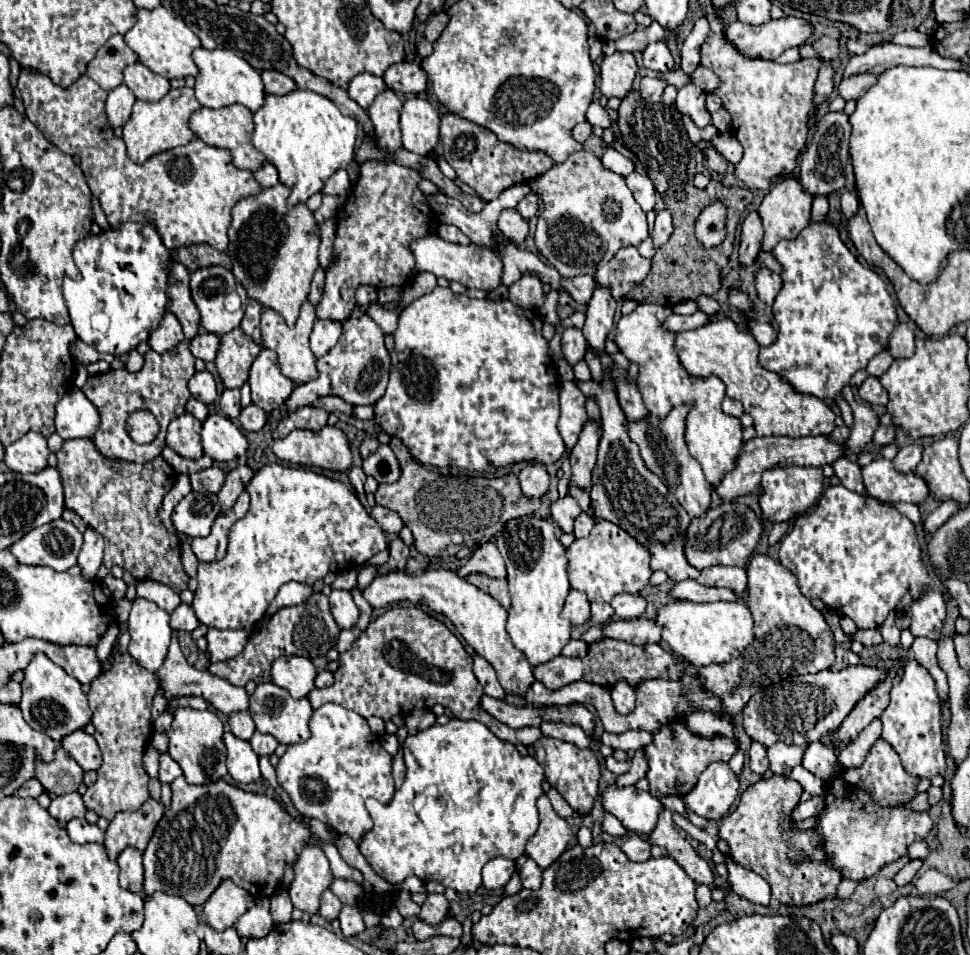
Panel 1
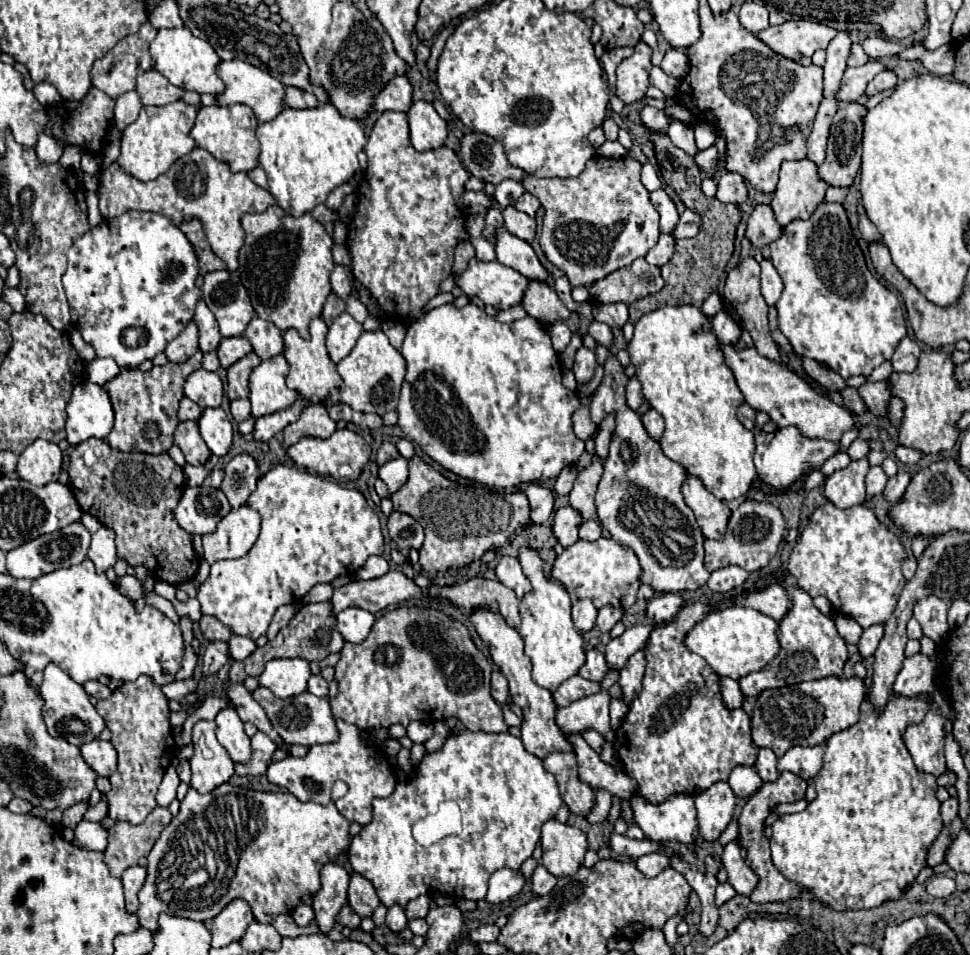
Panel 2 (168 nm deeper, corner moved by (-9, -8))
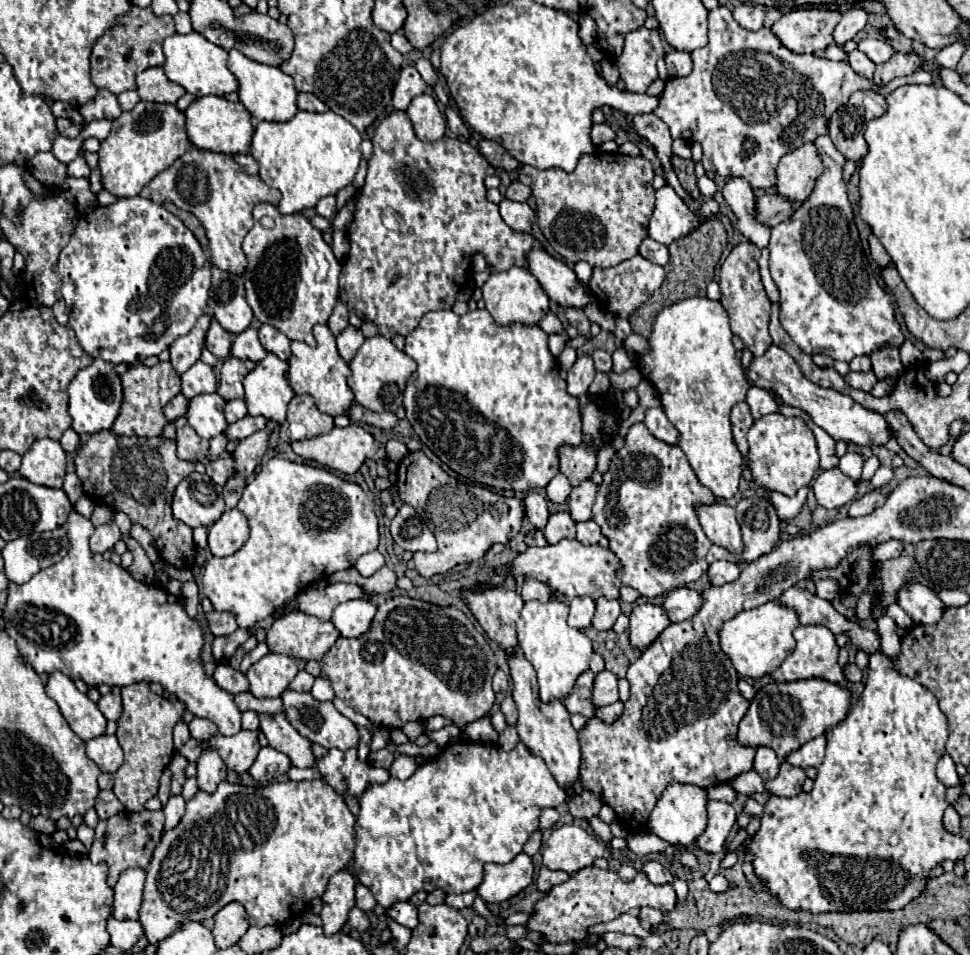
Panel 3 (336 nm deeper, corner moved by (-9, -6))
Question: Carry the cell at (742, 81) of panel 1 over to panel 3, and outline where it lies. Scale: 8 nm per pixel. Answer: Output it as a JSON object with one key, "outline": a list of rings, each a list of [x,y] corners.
{"outline":[[[718,6],[708,14],[708,44],[690,52],[694,68],[684,78],[670,78],[660,94],[660,106],[654,114],[668,124],[672,138],[698,140],[704,148],[704,168],[722,178],[742,176],[752,188],[772,188],[778,160],[828,132],[828,118],[848,102],[852,92],[870,90],[870,80],[856,74],[848,62],[830,62],[812,54],[792,54],[780,40],[762,28],[758,32],[742,28],[726,6]]]}

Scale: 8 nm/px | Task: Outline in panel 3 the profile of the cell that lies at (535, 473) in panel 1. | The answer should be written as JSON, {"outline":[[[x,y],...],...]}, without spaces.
{"outline":[[[532,490],[532,492],[526,494],[524,504],[526,504],[526,516],[528,516],[528,520],[538,530],[544,530],[544,526],[548,522],[548,502],[546,502],[546,498],[540,492]]]}

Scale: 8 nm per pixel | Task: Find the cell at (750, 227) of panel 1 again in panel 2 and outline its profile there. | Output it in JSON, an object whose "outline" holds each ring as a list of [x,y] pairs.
{"outline":[[[758,204],[754,208],[754,212],[748,218],[748,226],[746,226],[746,238],[756,246],[762,248],[774,240],[780,238],[782,226],[778,224],[772,208],[768,204]]]}

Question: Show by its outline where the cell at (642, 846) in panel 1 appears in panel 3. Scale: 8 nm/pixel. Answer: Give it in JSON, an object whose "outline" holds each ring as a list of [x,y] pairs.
{"outline":[[[648,860],[648,862],[644,864],[642,872],[644,872],[654,884],[664,884],[664,882],[672,882],[672,880],[674,880],[672,874],[670,874],[670,870],[664,868],[662,862],[658,862],[658,860]]]}

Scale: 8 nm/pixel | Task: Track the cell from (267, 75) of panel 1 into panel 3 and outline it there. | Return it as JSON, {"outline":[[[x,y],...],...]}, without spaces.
{"outline":[[[298,94],[298,108],[306,110],[306,112],[326,112],[326,104],[322,100],[318,100],[314,94]]]}

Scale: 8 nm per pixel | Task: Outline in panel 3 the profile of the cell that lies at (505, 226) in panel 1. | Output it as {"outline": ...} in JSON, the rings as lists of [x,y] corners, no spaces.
{"outline":[[[504,198],[498,206],[500,206],[500,214],[502,214],[504,222],[512,230],[516,230],[516,232],[530,232],[532,230],[536,214],[526,202],[512,202],[512,200]]]}

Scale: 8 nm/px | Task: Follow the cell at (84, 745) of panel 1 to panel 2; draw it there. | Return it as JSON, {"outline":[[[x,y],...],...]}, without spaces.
{"outline":[[[92,740],[80,746],[84,760],[98,776],[110,776],[116,770],[116,750],[110,742]]]}

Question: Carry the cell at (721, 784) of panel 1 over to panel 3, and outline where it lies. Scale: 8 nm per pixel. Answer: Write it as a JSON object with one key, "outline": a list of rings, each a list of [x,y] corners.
{"outline":[[[708,800],[708,826],[704,834],[696,840],[696,846],[710,852],[720,854],[724,852],[724,842],[736,824],[736,810],[728,802]]]}

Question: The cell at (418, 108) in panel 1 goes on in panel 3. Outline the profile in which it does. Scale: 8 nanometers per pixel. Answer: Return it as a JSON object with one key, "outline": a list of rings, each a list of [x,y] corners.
{"outline":[[[428,94],[416,96],[408,110],[408,118],[412,120],[414,132],[422,142],[434,142],[446,132],[446,116],[440,112],[436,100]]]}

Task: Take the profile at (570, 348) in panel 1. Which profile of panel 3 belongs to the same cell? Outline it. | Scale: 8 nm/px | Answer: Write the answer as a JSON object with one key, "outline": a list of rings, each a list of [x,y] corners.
{"outline":[[[582,354],[578,356],[578,360],[574,362],[574,366],[568,370],[568,378],[566,378],[566,384],[568,384],[568,392],[572,396],[580,396],[580,394],[586,394],[588,392],[588,386],[592,384],[596,376],[596,368],[594,368],[594,360],[590,354]]]}

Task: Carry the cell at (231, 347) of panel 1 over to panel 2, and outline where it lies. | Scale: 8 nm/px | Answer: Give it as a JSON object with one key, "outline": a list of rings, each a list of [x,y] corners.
{"outline":[[[252,352],[228,368],[228,392],[226,394],[230,400],[248,396],[248,376],[258,364],[260,364],[260,358]]]}

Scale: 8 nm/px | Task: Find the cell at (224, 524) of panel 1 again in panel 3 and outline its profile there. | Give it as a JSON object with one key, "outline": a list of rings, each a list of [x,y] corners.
{"outline":[[[226,510],[218,522],[208,528],[210,552],[218,558],[238,552],[250,536],[250,526],[246,516],[238,510]]]}

